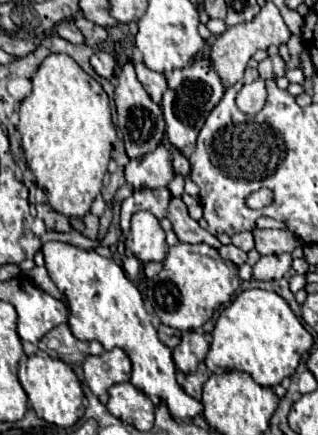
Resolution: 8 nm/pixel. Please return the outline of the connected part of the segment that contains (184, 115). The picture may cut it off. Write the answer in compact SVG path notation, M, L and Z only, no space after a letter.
M198 55L196 61L192 61L192 65L172 71L170 75L166 75L166 79L168 79L168 89L162 101L162 111L166 119L166 135L168 135L170 145L176 151L190 157L196 147L198 131L202 129L208 113L216 107L216 103L224 95L224 87L220 85L220 79L216 77L216 73L212 73L212 61L204 59L202 55Z

